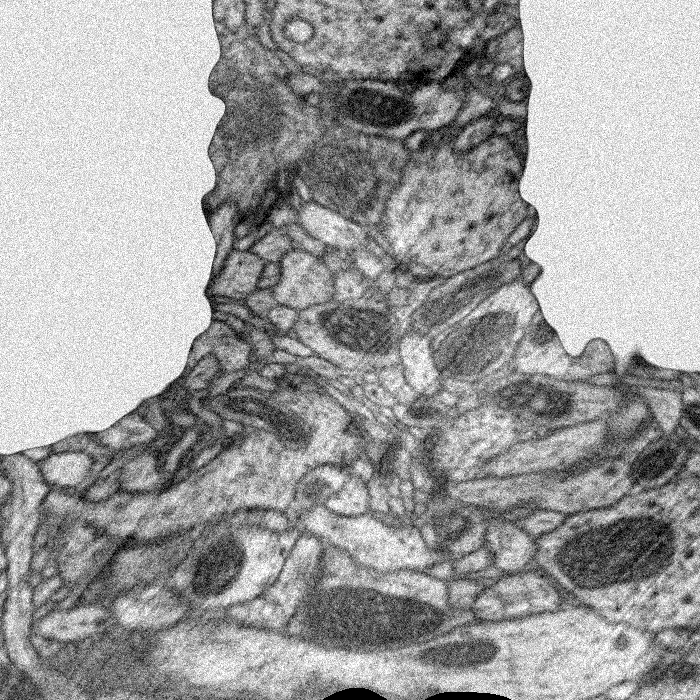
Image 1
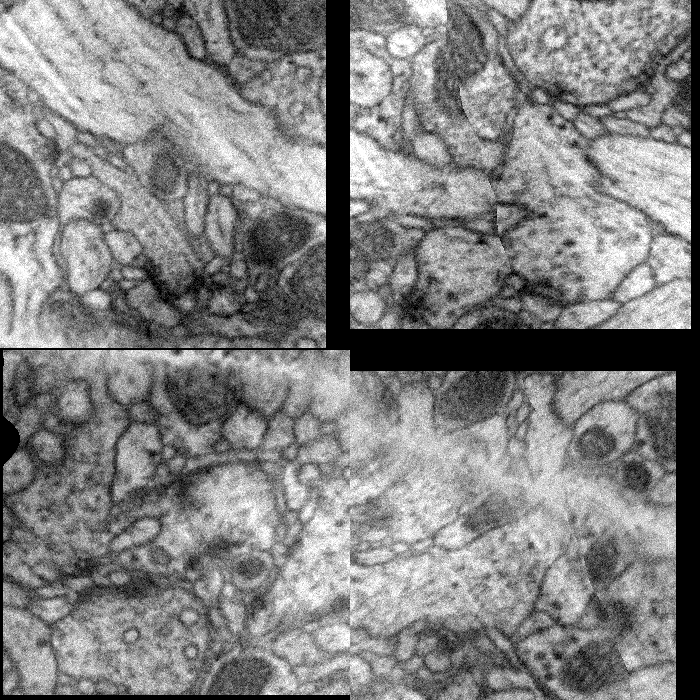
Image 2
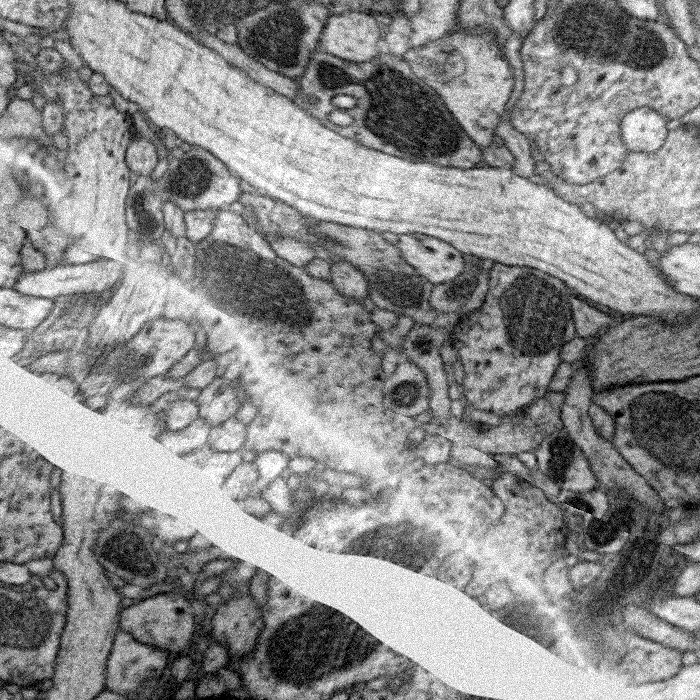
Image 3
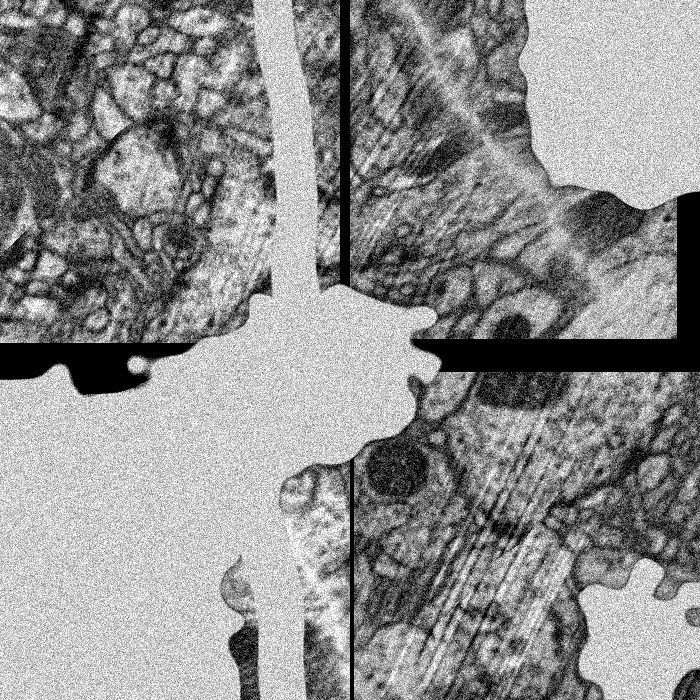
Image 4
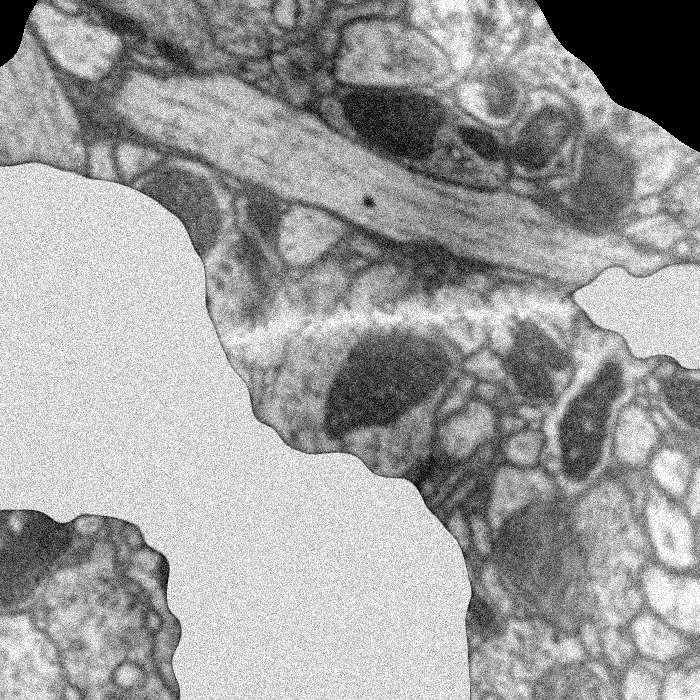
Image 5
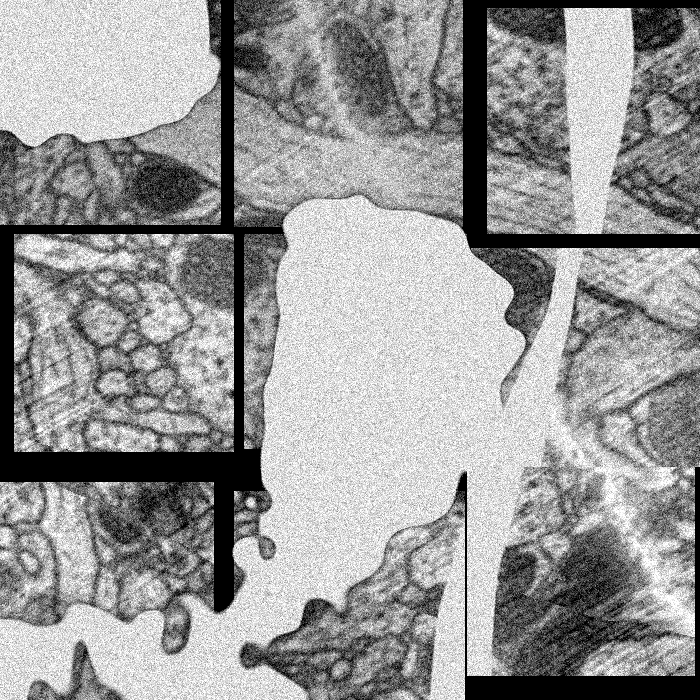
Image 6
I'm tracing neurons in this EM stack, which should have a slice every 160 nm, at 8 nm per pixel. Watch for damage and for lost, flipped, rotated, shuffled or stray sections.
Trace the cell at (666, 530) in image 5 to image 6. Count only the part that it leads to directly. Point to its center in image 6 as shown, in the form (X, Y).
(66, 256)

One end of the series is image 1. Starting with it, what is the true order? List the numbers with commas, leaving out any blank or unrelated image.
1, 4, 2, 6, 3, 5

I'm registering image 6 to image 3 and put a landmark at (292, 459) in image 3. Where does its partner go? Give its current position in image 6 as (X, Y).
(224, 440)

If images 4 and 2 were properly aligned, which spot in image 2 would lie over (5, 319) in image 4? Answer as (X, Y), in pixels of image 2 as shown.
(66, 617)

